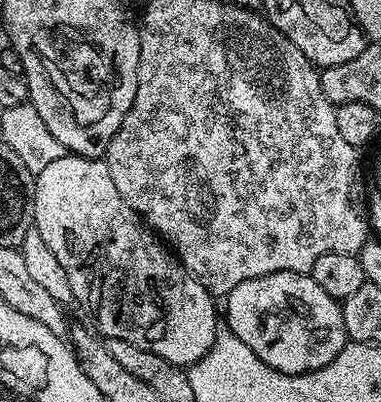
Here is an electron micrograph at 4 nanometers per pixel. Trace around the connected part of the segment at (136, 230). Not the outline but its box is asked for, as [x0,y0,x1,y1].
[33,152,220,368]

